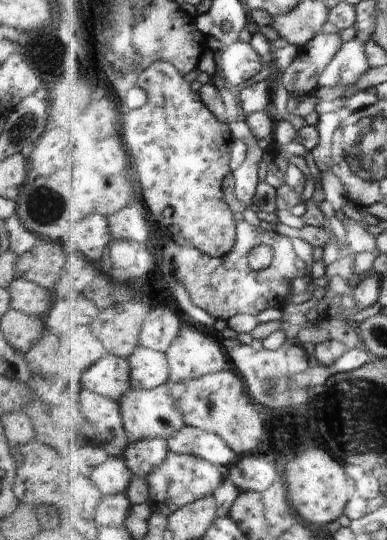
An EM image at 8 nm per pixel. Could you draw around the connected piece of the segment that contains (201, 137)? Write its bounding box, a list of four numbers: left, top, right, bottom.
[126,62,238,258]

